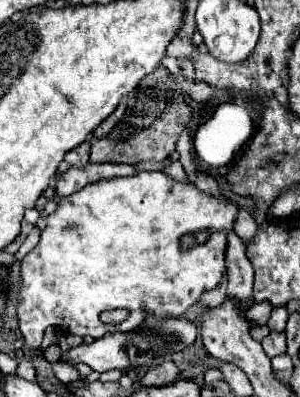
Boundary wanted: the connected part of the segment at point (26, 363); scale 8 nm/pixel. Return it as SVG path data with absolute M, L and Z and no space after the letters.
M20 359L20 363L18 363L18 375L20 377L24 377L24 379L30 379L30 381L36 381L36 369L34 369L34 365L32 365L32 361L30 359Z

